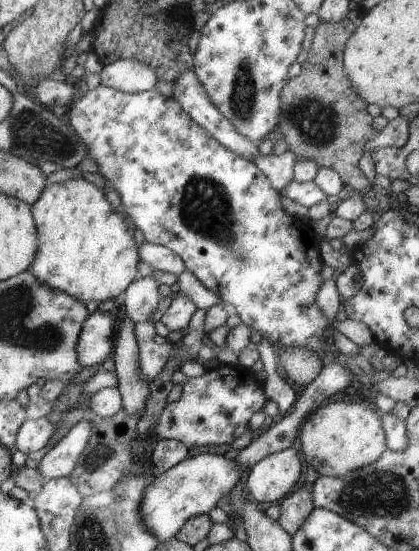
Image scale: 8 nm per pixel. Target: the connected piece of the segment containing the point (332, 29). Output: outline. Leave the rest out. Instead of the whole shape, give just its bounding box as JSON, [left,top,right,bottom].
[276,19,377,190]

